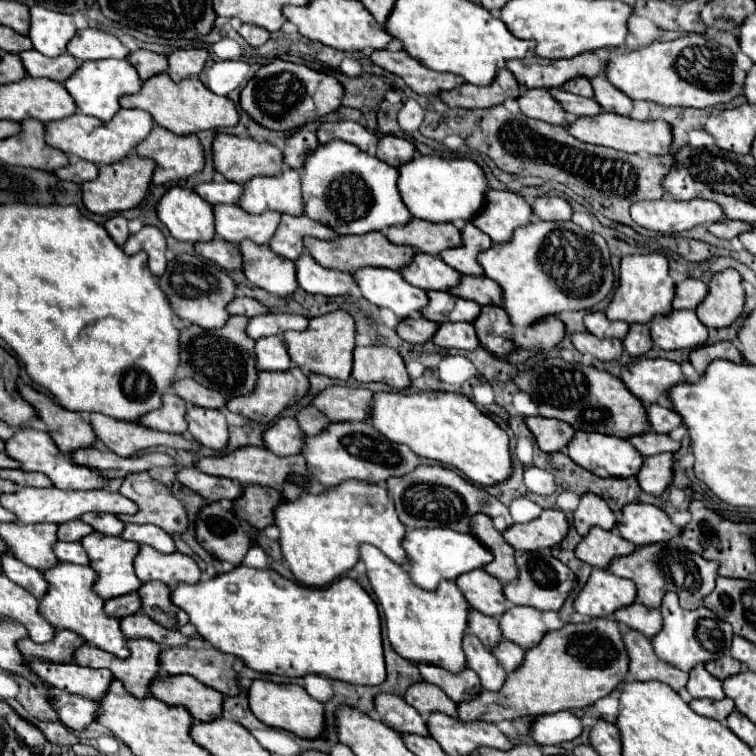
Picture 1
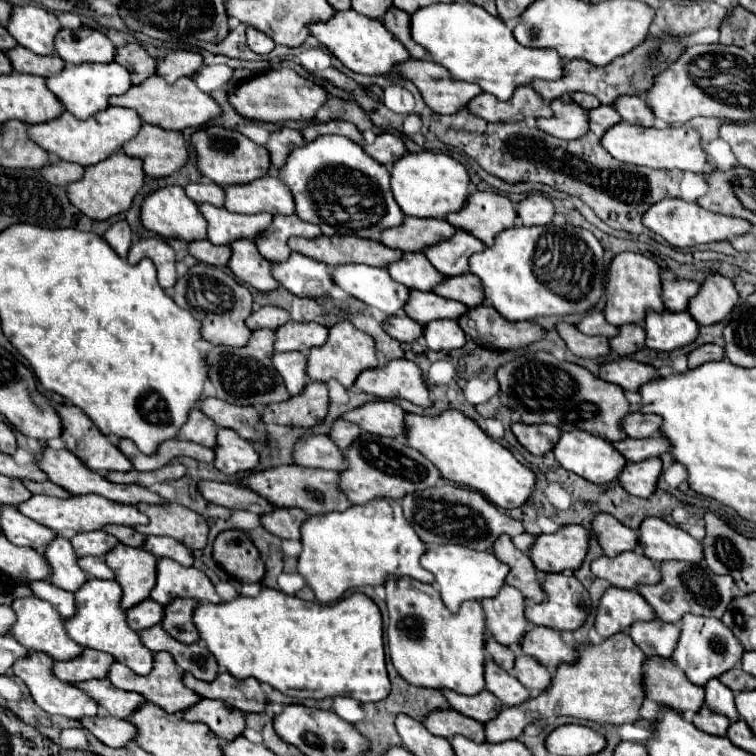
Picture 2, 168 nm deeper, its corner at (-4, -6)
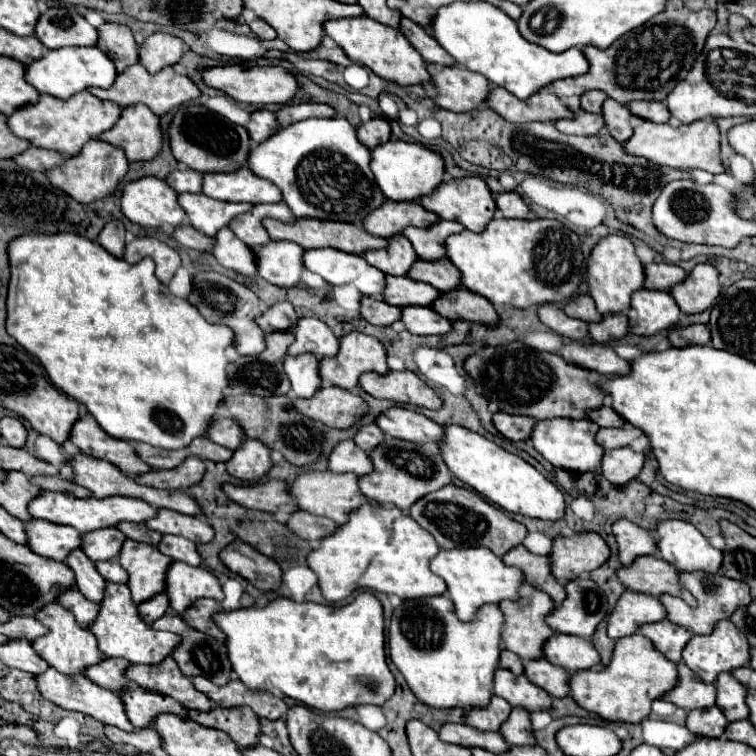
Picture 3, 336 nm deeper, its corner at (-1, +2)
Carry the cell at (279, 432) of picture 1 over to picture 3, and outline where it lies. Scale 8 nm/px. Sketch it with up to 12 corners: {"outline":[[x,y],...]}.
{"outline":[[350,439],[340,441],[328,455],[328,469],[366,475],[368,455]]}

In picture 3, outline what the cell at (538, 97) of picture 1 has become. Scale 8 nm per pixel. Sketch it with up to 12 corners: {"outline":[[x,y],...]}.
{"outline":[[570,109],[572,119],[556,121],[566,135],[596,135],[604,129],[600,115]]}

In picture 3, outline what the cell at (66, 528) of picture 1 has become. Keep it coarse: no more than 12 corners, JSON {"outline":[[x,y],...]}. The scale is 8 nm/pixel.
{"outline":[[116,527],[82,535],[82,551],[92,561],[116,557],[124,535]]}

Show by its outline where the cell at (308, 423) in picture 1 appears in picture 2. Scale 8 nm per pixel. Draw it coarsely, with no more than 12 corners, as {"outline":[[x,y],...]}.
{"outline":[[337,419],[329,437],[345,451],[363,431]]}

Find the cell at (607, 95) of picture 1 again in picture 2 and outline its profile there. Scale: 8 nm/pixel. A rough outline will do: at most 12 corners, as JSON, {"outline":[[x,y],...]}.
{"outline":[[637,95],[615,103],[625,123],[653,127],[651,107]]}

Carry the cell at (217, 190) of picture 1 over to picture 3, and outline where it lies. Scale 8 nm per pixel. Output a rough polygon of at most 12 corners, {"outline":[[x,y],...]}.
{"outline":[[180,169],[166,177],[178,193],[202,193],[202,173]]}

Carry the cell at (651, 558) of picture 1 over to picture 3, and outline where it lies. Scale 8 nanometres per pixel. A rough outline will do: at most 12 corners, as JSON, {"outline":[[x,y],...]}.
{"outline":[[680,573],[698,605],[660,595],[668,621],[706,635],[752,601],[746,583],[720,573]]}

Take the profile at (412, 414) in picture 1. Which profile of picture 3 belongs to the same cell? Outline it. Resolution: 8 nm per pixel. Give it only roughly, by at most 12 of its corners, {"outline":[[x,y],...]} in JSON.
{"outline":[[442,425],[444,463],[490,503],[536,519],[564,495],[530,463],[462,425]]}

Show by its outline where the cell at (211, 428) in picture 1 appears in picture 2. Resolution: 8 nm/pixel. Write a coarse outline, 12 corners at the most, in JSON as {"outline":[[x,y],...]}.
{"outline":[[219,429],[215,467],[225,475],[253,471],[259,453],[231,429]]}

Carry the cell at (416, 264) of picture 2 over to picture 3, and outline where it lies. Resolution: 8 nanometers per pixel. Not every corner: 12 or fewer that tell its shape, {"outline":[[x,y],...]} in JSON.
{"outline":[[394,235],[386,249],[368,251],[370,265],[408,275],[418,261],[412,243]]}

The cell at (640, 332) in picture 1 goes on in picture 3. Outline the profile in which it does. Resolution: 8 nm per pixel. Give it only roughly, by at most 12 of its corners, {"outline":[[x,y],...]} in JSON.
{"outline":[[624,313],[604,315],[590,323],[596,343],[626,337],[628,317]]}

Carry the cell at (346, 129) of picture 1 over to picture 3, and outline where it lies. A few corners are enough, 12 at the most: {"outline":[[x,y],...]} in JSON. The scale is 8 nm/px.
{"outline":[[286,105],[278,113],[280,127],[308,117],[336,117],[328,105]]}

